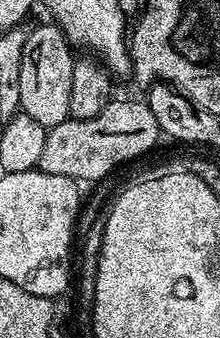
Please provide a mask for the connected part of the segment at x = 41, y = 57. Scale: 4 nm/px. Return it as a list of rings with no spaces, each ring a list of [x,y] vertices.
[[[55,22],[40,23],[28,32],[22,57],[22,74],[20,83],[20,111],[34,117],[38,125],[53,127],[70,117],[70,87],[74,82],[74,65],[76,59],[73,44],[62,33]]]

